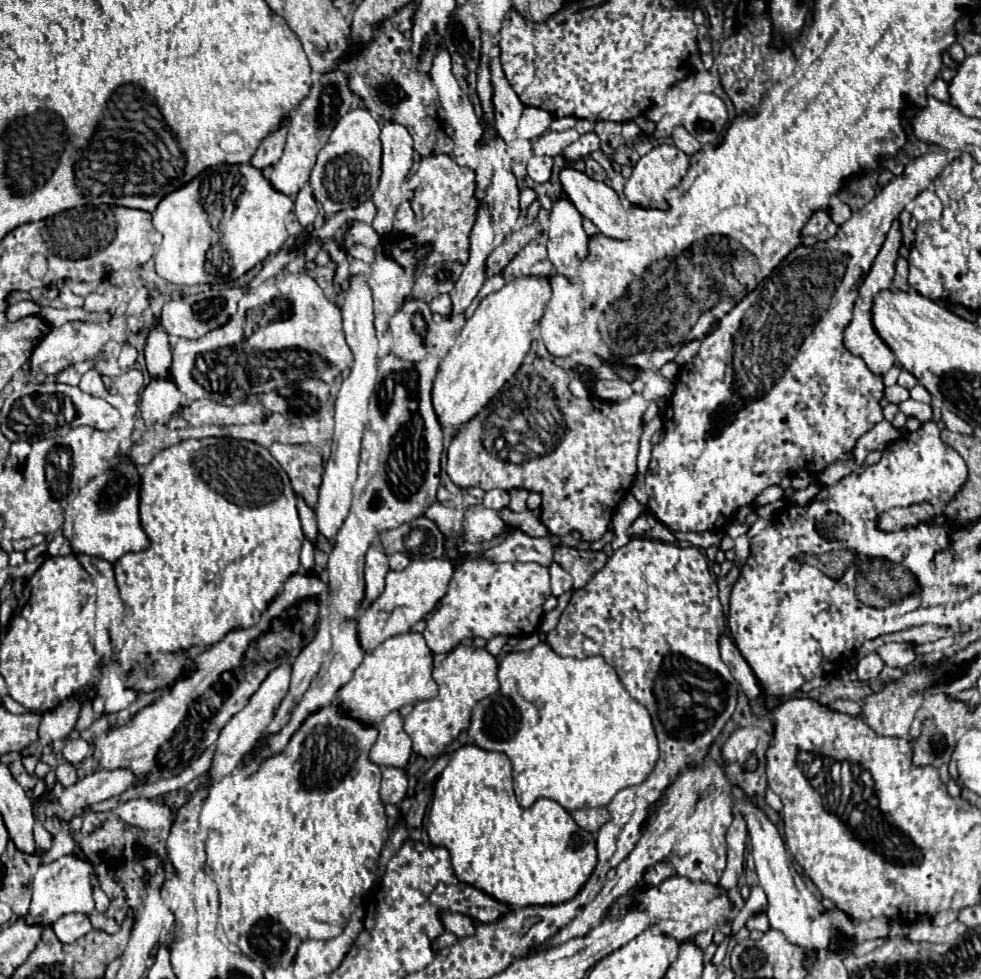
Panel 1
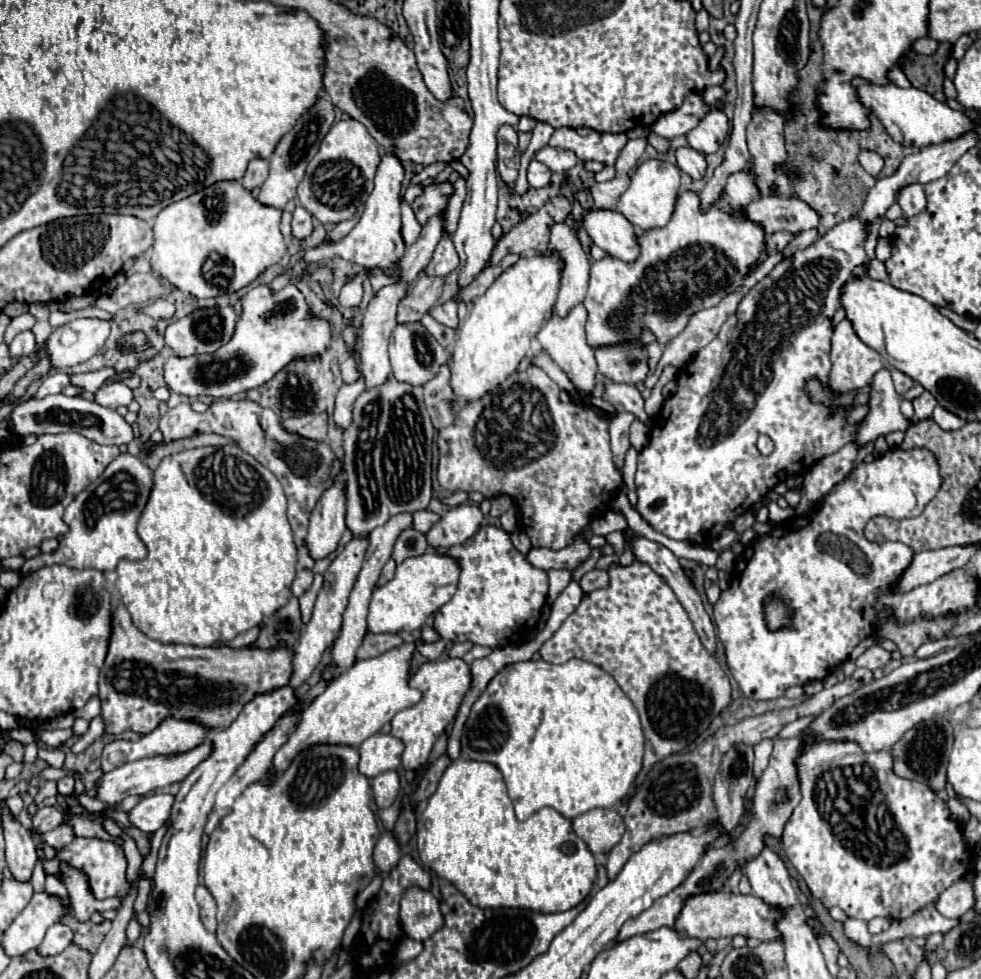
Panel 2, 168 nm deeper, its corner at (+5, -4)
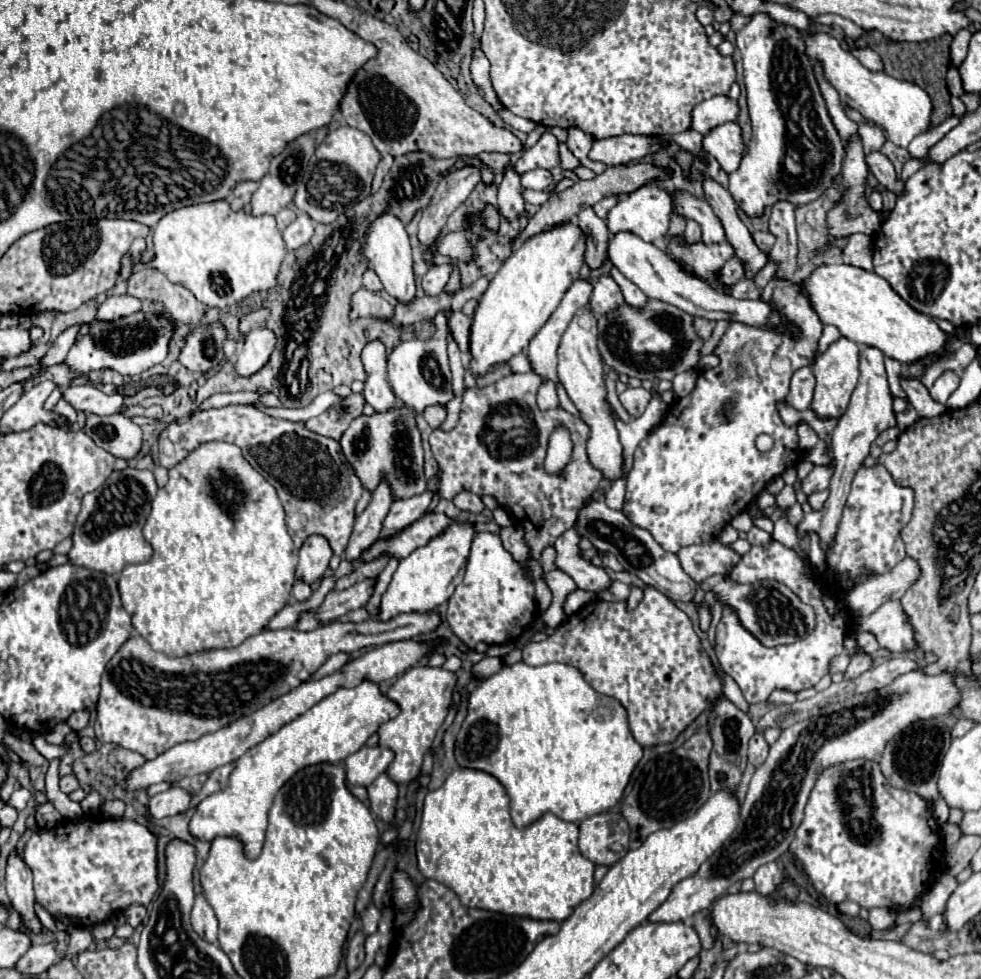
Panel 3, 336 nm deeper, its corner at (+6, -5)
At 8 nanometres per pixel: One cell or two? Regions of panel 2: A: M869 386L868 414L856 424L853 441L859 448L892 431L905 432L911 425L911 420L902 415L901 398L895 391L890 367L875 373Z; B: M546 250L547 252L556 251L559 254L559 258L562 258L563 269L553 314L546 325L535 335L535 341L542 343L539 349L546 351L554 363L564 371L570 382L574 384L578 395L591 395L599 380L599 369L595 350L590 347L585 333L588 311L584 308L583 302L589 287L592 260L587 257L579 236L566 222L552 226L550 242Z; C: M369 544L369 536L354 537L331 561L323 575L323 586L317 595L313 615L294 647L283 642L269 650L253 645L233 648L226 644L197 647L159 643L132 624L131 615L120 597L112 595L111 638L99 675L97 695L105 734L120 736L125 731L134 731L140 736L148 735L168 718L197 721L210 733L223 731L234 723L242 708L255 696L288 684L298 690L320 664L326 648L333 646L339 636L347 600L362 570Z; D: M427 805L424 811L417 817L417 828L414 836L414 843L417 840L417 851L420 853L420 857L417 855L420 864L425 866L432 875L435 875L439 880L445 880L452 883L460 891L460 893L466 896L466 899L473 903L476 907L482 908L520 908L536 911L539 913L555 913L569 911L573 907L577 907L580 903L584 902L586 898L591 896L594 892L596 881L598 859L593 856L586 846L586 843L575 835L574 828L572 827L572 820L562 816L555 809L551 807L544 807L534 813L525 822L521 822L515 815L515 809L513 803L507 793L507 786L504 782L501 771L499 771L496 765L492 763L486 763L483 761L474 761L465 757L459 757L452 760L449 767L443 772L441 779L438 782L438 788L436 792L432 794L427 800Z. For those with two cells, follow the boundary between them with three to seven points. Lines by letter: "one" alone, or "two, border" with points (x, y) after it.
A: one
B: two, border (582, 303), (576, 304), (566, 316), (561, 317), (555, 313), (553, 314)
C: two, border (294, 647), (292, 665), (289, 683)
D: one

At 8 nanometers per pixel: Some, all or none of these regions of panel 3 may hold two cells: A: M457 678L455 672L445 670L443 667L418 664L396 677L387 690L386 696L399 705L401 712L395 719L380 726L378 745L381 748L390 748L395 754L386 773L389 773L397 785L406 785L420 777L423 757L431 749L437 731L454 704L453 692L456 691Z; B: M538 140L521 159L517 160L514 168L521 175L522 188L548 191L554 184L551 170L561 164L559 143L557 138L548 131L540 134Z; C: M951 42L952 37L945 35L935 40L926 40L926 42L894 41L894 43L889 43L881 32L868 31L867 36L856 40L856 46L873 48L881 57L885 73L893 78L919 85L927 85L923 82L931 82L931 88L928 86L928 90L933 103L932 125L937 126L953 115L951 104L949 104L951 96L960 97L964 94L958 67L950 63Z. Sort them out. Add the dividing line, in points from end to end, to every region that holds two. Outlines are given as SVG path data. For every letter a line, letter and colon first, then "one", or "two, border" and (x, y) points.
A: one
B: two, border (550, 171), (543, 167), (535, 167), (521, 175)
C: two, border (951, 64), (945, 73), (945, 82), (948, 91), (952, 95)

